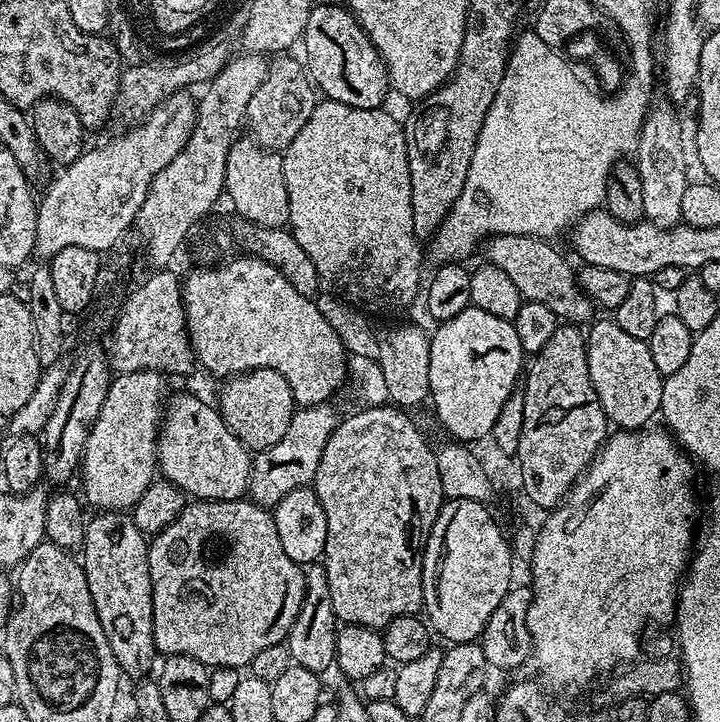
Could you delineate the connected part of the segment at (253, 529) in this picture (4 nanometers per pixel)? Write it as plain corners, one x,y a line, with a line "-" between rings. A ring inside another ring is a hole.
193,499
161,532
151,537
148,546
148,565
150,566
150,582
152,583
152,605
154,606
154,646
161,657
189,656
198,662
208,665
209,669
234,668
244,670
260,650
287,641
290,626
294,626
294,618
298,618
298,610
304,601
304,568
286,558
286,550
282,550
282,542
278,540
278,526
274,524
271,511
253,504
251,499
238,500
198,500

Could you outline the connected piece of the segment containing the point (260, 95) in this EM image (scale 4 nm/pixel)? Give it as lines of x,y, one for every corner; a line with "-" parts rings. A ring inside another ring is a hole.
276,54
268,60
266,78
262,86
254,90
246,117
246,128
249,128
251,139
263,148
283,150
294,142
294,134
306,126
310,114
316,109
318,92
308,75
305,65
292,57
292,54
-
300,63
300,64
299,64

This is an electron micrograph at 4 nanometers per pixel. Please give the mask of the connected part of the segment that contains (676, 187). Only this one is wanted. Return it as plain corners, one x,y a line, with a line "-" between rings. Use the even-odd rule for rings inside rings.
658,98
649,105
634,153
634,164
642,184
644,218
659,228
672,228
681,223
683,193
690,183
690,176
682,126
672,108
674,106
667,99
664,100

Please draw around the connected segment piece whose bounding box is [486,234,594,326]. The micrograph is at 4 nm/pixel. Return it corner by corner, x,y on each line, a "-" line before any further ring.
502,234
491,237
487,244
487,263
503,270
510,282
514,282
524,300
542,302
542,306
550,306
550,310
554,310
554,314
561,321
577,326
583,325
583,320
593,319
594,305
592,299
580,289
577,269
572,269
571,262
552,245
552,242
539,236

